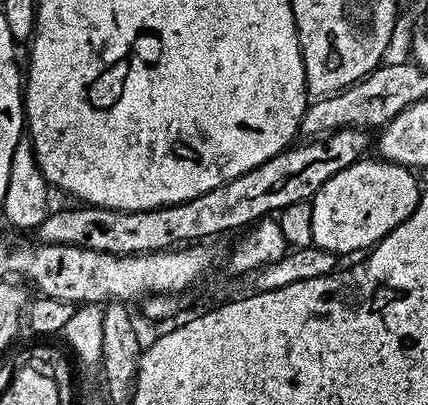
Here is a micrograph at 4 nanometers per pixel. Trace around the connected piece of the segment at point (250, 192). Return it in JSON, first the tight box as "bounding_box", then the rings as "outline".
{"bounding_box":[36,129,372,257],"outline":[[[335,129],[332,133],[327,133],[320,137],[313,139],[306,139],[299,143],[291,144],[289,147],[277,153],[272,159],[268,159],[264,163],[260,163],[256,167],[252,167],[252,171],[244,171],[240,175],[236,175],[236,179],[232,179],[228,183],[224,183],[220,187],[212,187],[212,191],[204,191],[204,195],[196,195],[196,199],[188,199],[184,203],[176,203],[175,205],[165,205],[159,209],[145,209],[144,211],[120,211],[119,209],[102,209],[99,205],[83,204],[82,209],[58,209],[55,208],[47,218],[36,228],[37,240],[43,245],[71,245],[72,247],[84,247],[91,249],[97,253],[115,253],[121,257],[130,257],[133,253],[159,253],[161,249],[173,249],[175,247],[185,246],[187,243],[202,243],[207,239],[214,239],[210,237],[218,237],[221,233],[234,233],[245,230],[247,227],[254,224],[255,221],[260,221],[269,218],[271,215],[277,213],[284,207],[288,207],[288,203],[300,203],[301,201],[310,201],[315,195],[316,191],[320,191],[320,187],[324,187],[324,183],[328,183],[328,179],[332,179],[332,175],[336,175],[340,171],[344,171],[344,167],[352,167],[352,163],[363,160],[367,156],[366,148],[371,148],[372,137],[366,129]]]}

